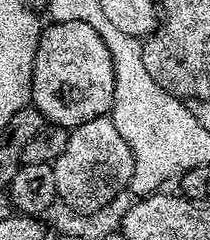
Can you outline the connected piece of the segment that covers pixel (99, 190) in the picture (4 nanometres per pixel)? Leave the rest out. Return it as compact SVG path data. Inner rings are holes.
M100 115L70 130L67 149L63 149L63 153L59 153L59 157L53 162L53 172L58 200L65 202L72 210L89 215L95 210L103 209L117 193L129 187L133 176L133 154L127 141L119 137L119 129L115 129L112 118Z

